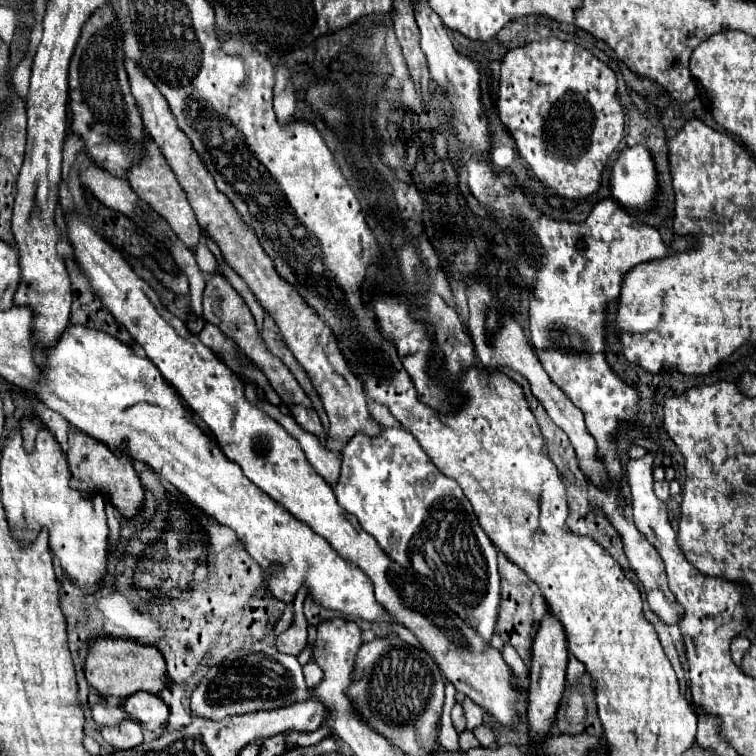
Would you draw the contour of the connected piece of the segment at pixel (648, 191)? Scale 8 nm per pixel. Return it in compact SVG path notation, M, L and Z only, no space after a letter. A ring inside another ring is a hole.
M646 146L626 148L610 170L610 192L626 208L646 210L656 198L656 168Z

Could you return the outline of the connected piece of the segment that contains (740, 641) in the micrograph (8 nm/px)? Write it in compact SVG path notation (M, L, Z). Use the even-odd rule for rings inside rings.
M738 636L738 638L734 638L734 642L732 642L732 660L740 666L740 662L742 662L742 656L744 656L744 652L750 648L750 640L748 638L742 638L742 636Z

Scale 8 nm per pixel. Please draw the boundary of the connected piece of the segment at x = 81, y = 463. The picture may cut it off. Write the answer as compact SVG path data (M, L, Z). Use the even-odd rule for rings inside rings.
M76 428L68 434L66 458L72 472L72 484L80 490L80 494L84 494L84 498L92 494L102 494L120 512L120 516L128 520L132 520L142 510L144 486L140 482L140 476L134 472L130 458L116 456L106 444L90 438L88 434Z

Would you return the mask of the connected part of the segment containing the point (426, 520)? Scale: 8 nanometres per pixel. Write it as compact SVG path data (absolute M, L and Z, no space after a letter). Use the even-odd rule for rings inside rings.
M384 428L380 436L370 438L356 434L342 450L342 470L334 486L338 504L358 518L362 530L372 534L380 548L400 566L410 570L424 586L440 592L448 608L472 626L490 646L494 634L496 610L500 600L500 576L496 566L496 548L480 528L472 504L464 496L456 480L444 476L420 448L416 438L400 428Z

